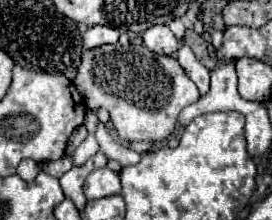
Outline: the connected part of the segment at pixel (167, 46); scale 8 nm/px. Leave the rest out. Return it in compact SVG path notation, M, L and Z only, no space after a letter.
M152 25L150 29L144 31L142 39L144 39L144 45L154 53L174 55L178 51L178 39L168 29L168 25Z

